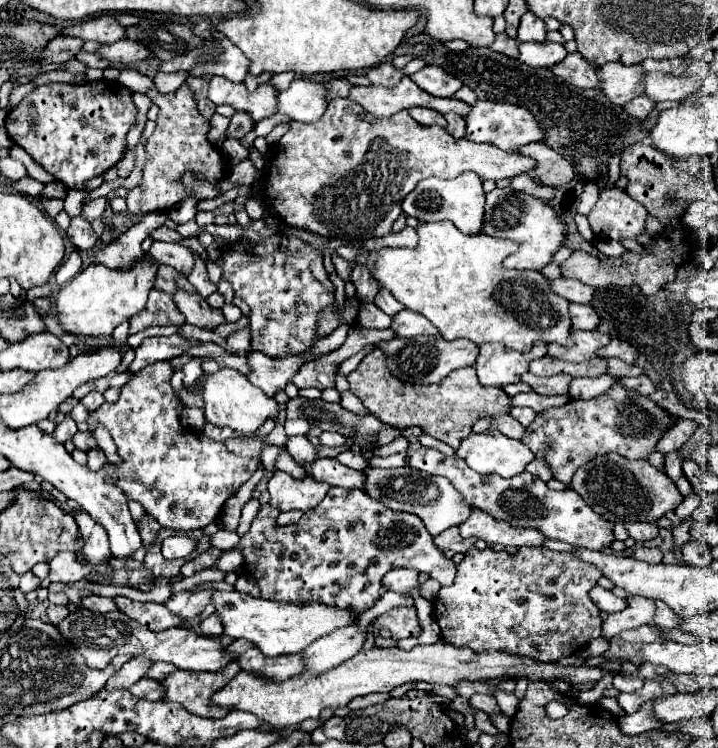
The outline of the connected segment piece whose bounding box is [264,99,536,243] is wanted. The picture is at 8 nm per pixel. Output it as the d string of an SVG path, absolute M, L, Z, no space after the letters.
M332 99L318 123L292 121L290 131L278 141L276 155L264 171L264 179L268 183L266 205L288 225L308 227L324 237L340 237L346 243L356 243L388 235L392 231L392 223L400 215L400 203L416 183L426 177L434 175L440 179L452 179L464 171L474 171L480 179L492 179L498 183L502 179L530 173L534 167L536 161L526 155L502 151L490 143L454 139L442 127L418 127L418 123L410 119L408 111L376 119L350 99Z

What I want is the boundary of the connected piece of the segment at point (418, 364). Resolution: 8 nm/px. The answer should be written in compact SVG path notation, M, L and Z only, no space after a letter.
M412 337L412 339L392 339L378 343L382 351L388 353L388 369L394 377L408 383L438 383L446 375L450 375L454 369L470 367L478 359L478 345L470 339L456 339L446 341L444 337Z

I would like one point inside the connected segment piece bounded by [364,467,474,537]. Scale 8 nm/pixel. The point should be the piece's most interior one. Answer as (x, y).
(433, 499)

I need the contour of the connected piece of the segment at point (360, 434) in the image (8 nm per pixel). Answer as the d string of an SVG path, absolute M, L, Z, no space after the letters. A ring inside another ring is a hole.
M296 397L296 399L290 399L288 401L288 407L286 407L286 423L284 423L284 429L286 429L286 435L292 437L292 435L306 435L310 427L320 427L324 431L334 431L334 433L340 433L344 439L352 439L352 443L362 451L362 453L370 453L382 445L388 445L392 443L404 429L402 427L392 427L388 423L382 423L378 417L374 417L372 413L366 413L366 415L358 415L358 413L352 413L352 411L346 411L340 403L324 403L322 399L302 399L302 397Z

